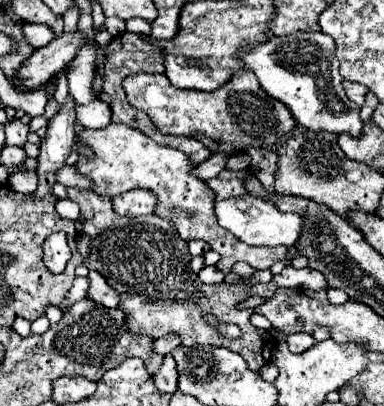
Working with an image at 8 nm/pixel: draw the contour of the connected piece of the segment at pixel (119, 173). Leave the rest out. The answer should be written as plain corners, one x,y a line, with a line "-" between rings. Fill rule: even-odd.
109,124
99,130
85,128
79,138
91,146
97,160
81,160
75,164
77,170
95,182
95,192
101,196
117,196
133,188
147,188
157,196
157,208
153,214
167,218
183,240
205,240
211,250
221,254
217,268
229,274
237,262
247,262
253,268
271,268
275,262
287,256
289,248
257,248
241,242
229,230
221,228
215,216
215,196
213,190
193,174
193,164
189,156
173,150
171,146
161,146
149,136
125,124

